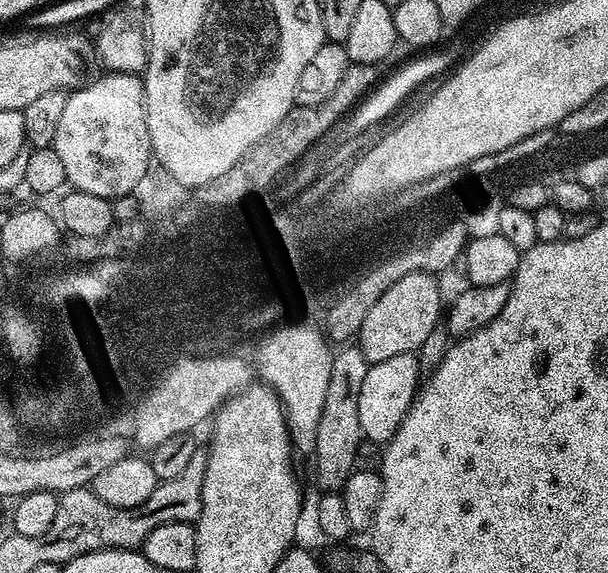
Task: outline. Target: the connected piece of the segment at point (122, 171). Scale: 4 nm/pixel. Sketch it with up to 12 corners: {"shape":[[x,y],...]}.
{"shape":[[143,80],[68,93],[52,150],[72,189],[135,194],[154,154]]}

